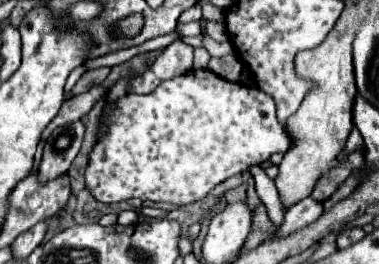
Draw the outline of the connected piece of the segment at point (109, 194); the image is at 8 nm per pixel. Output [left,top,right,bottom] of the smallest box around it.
[84,70,292,206]

